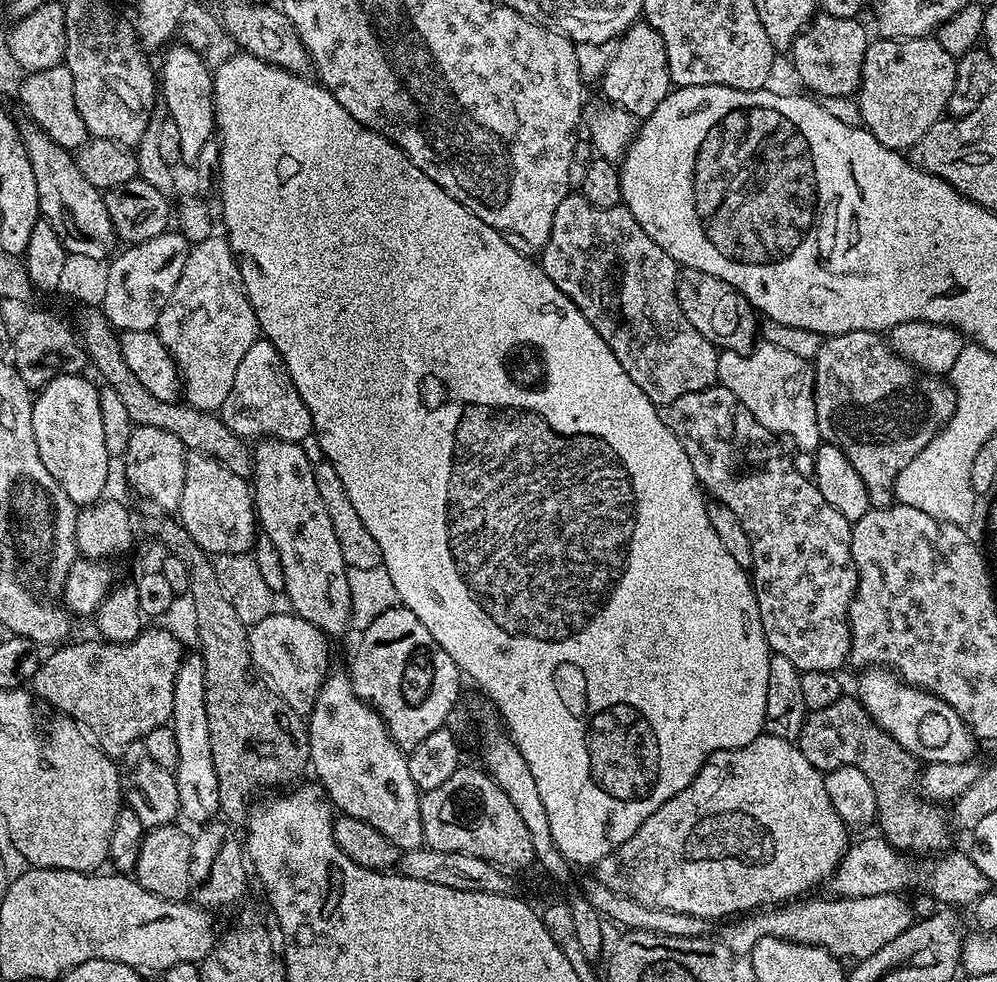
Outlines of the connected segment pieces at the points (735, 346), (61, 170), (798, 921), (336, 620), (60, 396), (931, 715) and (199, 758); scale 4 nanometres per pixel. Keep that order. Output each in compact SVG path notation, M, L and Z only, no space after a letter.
M681 267L676 277L676 297L678 306L682 306L682 314L686 314L686 322L690 322L690 326L694 326L698 334L702 334L721 349L746 352L757 343L756 309L737 288L714 278L714 274Z
M27 114L16 120L16 128L26 146L30 170L34 170L34 186L38 186L40 216L54 226L54 232L58 234L62 246L77 258L91 257L103 260L111 257L112 247L118 244L118 237L112 231L110 214L104 205L101 189L86 182L82 170L78 170L75 155L69 149L58 146L58 142L54 142L54 138L50 138L50 134L39 128Z
M886 893L873 897L808 899L812 898L800 898L763 914L749 915L745 924L736 924L722 933L724 945L737 957L747 957L752 947L762 938L773 936L779 940L789 940L792 944L818 946L826 949L831 956L859 962L882 950L886 942L894 942L898 934L902 934L914 923L911 906L903 904L899 895Z
M264 438L254 448L251 487L254 489L254 507L258 528L263 535L274 542L278 558L282 558L284 575L283 595L288 596L287 607L306 622L318 626L329 637L335 638L339 632L349 631L352 611L350 610L350 586L348 568L342 558L342 549L334 538L334 526L330 526L330 514L326 514L326 502L318 494L318 482L314 460L304 453L305 445L300 442Z
M61 374L35 393L32 425L42 454L42 466L54 474L54 482L66 490L77 506L96 504L103 499L110 476L112 457L106 450L99 389L80 374Z
M887 666L865 668L859 673L862 706L882 730L886 730L898 746L902 746L917 760L927 764L938 762L966 762L975 757L978 741L972 729L942 698L913 684L905 684Z
M199 654L185 655L174 684L174 706L170 726L178 738L178 766L174 769L178 802L183 819L203 826L217 819L220 812L218 774L214 774L214 754L210 754L210 722L206 722L204 659Z

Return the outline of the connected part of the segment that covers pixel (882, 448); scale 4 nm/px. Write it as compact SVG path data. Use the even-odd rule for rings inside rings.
M854 330L827 337L816 351L816 417L821 441L833 444L850 458L850 466L858 470L858 478L866 482L873 508L889 508L894 503L898 474L947 426L956 409L956 392L944 378L933 378L917 372L888 346L879 332Z

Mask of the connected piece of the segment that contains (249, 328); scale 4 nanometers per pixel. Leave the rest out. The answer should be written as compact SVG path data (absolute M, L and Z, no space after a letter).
M213 234L205 241L189 247L186 266L182 266L182 278L178 278L178 286L174 286L174 294L170 294L170 302L166 302L154 329L180 369L182 396L186 404L198 411L211 413L215 413L226 402L242 357L261 335L244 289L239 263L227 239L219 235Z

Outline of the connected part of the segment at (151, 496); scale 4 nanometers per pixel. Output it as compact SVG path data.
M142 425L133 427L130 434L130 446L124 451L122 463L124 463L124 476L132 488L137 488L150 503L156 508L161 508L161 513L172 514L180 507L182 488L186 486L186 466L188 465L189 453L186 451L182 440L168 430L159 429L155 426Z

